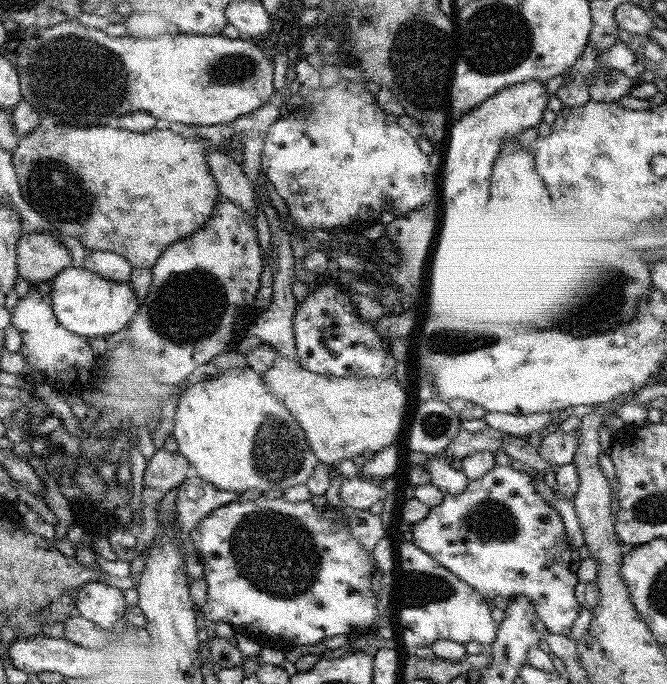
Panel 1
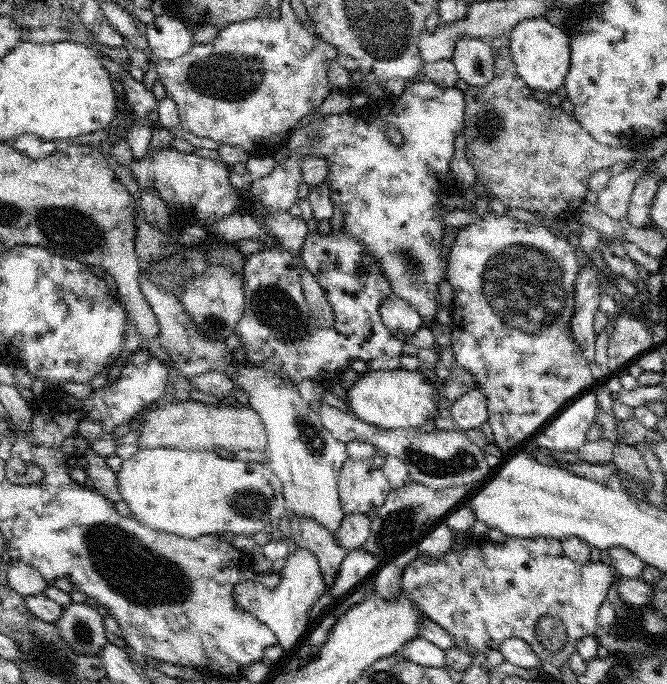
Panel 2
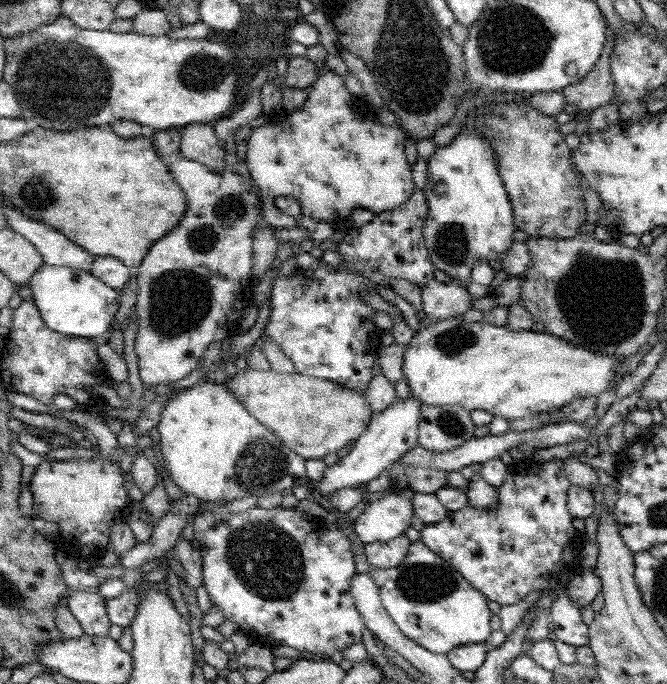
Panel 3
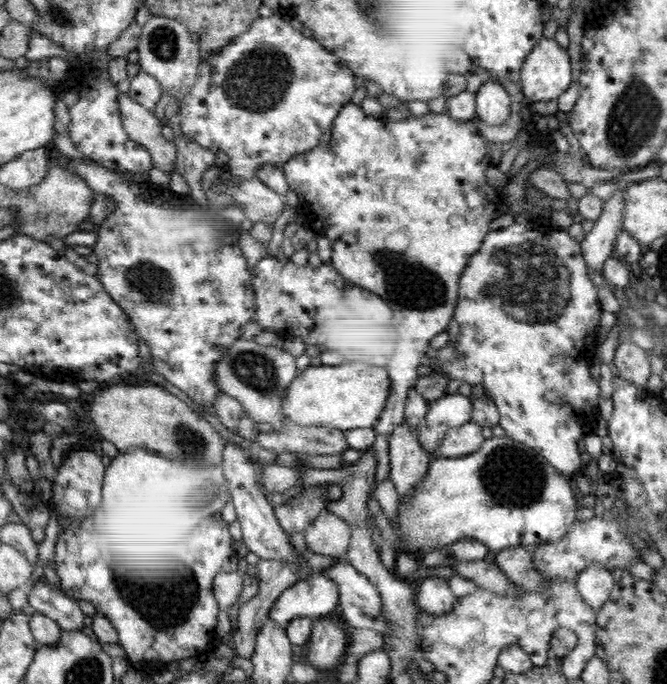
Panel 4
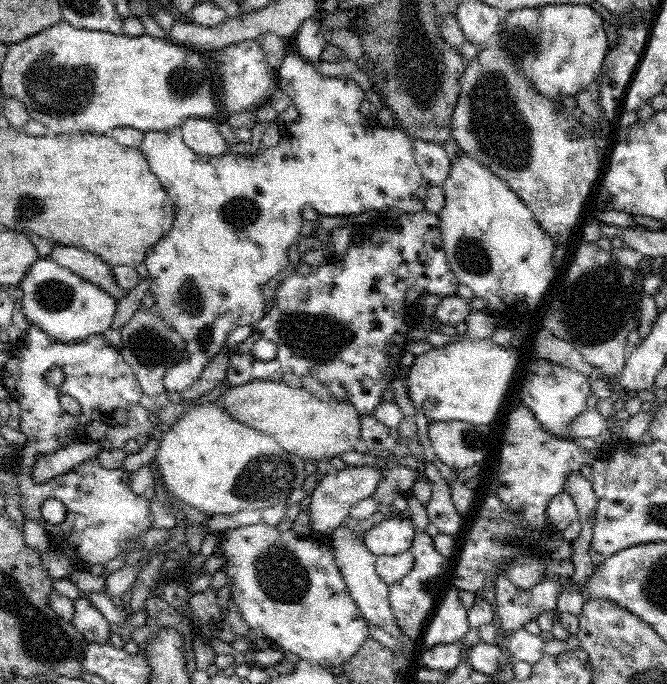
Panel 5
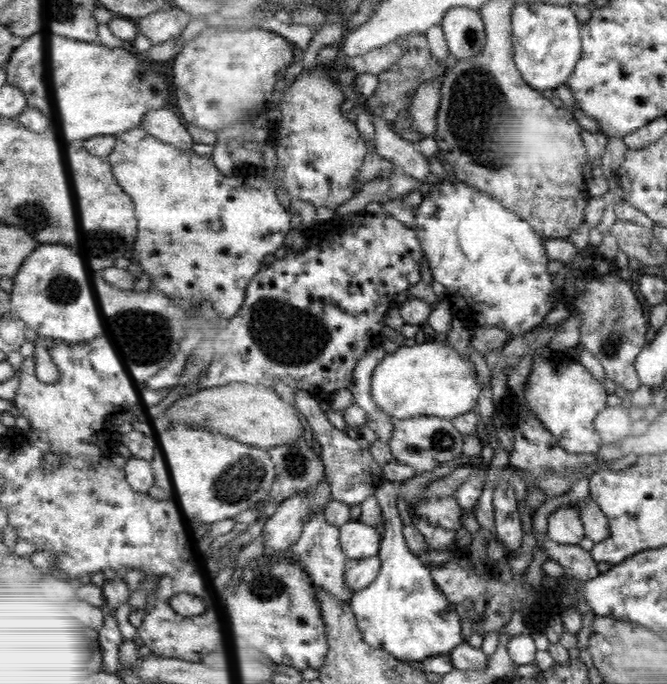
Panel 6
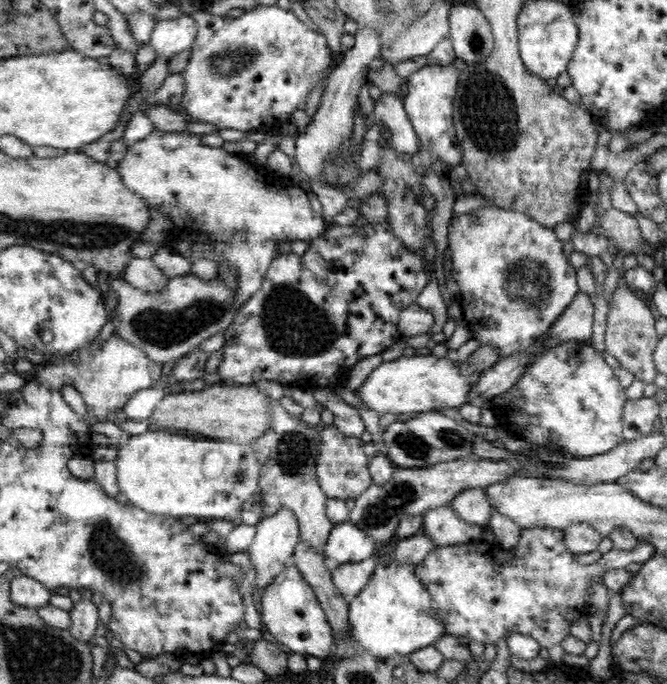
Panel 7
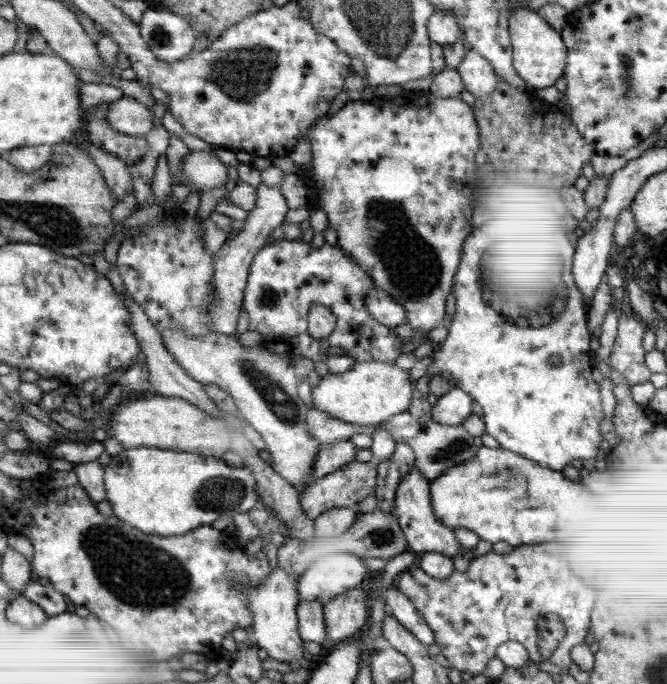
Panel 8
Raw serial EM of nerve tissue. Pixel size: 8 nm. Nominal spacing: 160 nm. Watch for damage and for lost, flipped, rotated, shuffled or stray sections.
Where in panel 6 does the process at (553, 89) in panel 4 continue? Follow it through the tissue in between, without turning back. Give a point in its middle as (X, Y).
(547, 46)

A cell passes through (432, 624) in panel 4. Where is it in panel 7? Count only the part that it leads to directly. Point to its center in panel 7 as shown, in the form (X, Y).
(484, 593)

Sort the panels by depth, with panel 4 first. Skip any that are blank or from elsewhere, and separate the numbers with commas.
4, 8, 2, 7, 6, 5, 3, 1

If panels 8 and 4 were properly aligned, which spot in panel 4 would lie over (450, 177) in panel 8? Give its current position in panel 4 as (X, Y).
(453, 187)

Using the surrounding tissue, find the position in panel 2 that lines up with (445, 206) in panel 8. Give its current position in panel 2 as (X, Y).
(442, 209)

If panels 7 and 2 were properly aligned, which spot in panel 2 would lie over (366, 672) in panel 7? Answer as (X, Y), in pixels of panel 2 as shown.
(374, 667)

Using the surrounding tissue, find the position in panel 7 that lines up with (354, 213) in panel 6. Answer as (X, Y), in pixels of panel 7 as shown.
(377, 217)

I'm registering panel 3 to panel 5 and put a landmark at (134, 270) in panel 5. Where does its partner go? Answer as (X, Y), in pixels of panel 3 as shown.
(127, 267)

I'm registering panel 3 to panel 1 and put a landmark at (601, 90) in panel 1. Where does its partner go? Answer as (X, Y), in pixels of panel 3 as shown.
(621, 91)

